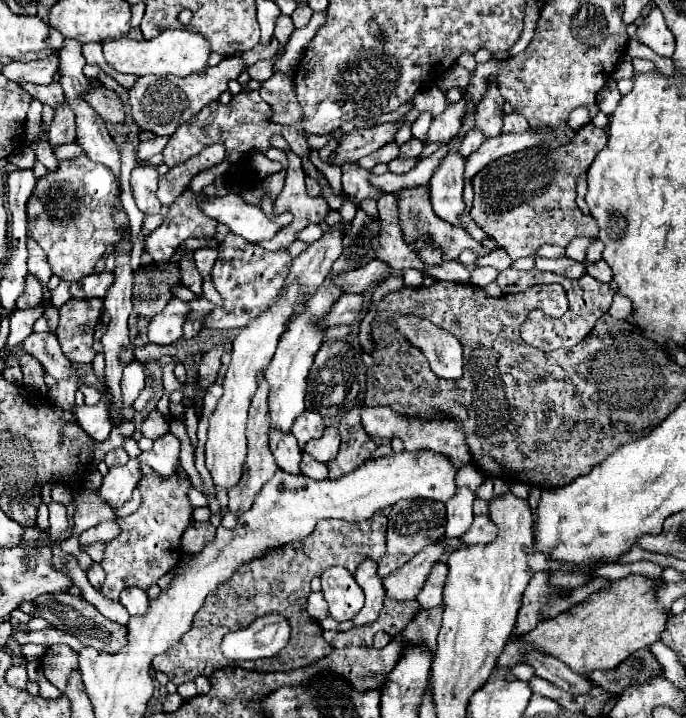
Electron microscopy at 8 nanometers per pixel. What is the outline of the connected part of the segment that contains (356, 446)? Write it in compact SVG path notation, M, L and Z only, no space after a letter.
M362 405L350 409L340 419L338 431L342 437L342 445L340 445L338 457L328 463L330 465L330 479L340 479L342 475L354 471L364 461L368 461L372 451L376 449L376 443L370 439L370 435L362 427L360 411L362 411Z

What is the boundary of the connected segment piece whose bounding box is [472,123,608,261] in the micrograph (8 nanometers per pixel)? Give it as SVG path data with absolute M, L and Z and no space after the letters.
M588 123L578 129L574 139L558 149L530 147L514 155L504 155L476 173L472 219L484 233L496 239L514 261L534 255L544 243L566 247L574 237L598 237L598 223L592 215L584 215L576 205L576 179L588 171L598 151L606 145L608 135Z

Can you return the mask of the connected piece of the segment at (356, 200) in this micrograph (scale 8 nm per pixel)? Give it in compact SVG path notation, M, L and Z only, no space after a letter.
M358 163L354 165L344 165L342 167L342 189L340 189L340 195L348 201L352 201L354 205L360 205L364 199L380 199L382 193L378 189L374 189L370 185L370 175L372 173L366 173L366 169L358 167Z

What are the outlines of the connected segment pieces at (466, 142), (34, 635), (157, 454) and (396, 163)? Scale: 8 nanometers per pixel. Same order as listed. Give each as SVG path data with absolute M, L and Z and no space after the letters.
M472 129L464 139L462 139L462 145L460 145L460 153L462 155L470 155L470 153L474 153L482 143L486 141L486 137L484 137L484 133L480 131L480 129Z
M56 628L31 631L29 633L17 631L14 638L19 644L34 643L47 647L53 644L63 643L69 645L76 652L79 652L83 648L81 642L73 635Z
M166 433L154 441L154 447L142 453L140 463L150 465L162 477L170 477L178 467L180 457L180 441L172 433Z
M420 157L410 158L410 159L400 159L396 158L388 163L388 170L396 174L408 173L412 168L416 166L419 162Z

